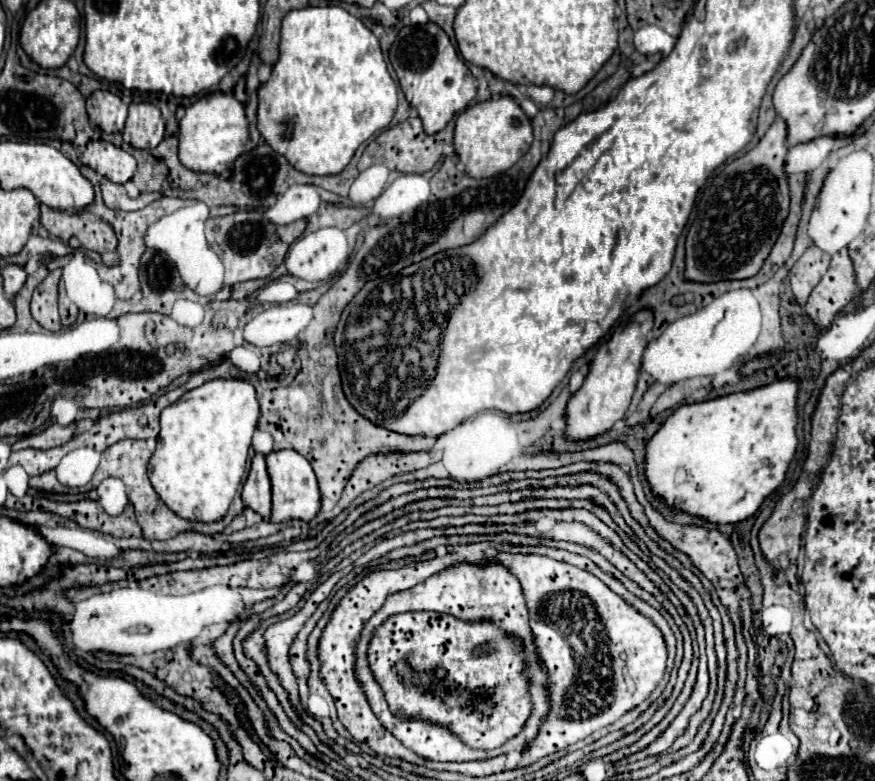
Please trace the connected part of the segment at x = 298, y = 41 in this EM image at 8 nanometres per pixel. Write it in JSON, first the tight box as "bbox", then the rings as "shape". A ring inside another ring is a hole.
{"bbox":[258,5,396,175],"shape":[[[338,5],[304,7],[282,19],[280,57],[270,79],[258,89],[258,131],[292,167],[306,175],[338,175],[364,141],[390,125],[396,103],[396,85],[386,69],[380,43],[360,19]]]}

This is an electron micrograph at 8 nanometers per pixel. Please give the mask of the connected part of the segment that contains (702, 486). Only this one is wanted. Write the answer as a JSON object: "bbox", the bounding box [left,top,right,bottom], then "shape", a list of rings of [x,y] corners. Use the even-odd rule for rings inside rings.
{"bbox":[646,379,798,525],"shape":[[[784,379],[748,393],[678,407],[646,445],[646,481],[652,495],[670,509],[674,507],[714,525],[738,523],[754,515],[762,501],[784,481],[796,453],[796,395],[798,383]]]}

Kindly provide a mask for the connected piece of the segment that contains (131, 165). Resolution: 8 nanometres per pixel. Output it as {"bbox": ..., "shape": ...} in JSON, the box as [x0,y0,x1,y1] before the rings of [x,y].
{"bbox":[80,139,136,183],"shape":[[[102,139],[88,143],[86,151],[80,157],[80,163],[104,175],[112,183],[126,183],[136,173],[134,157]]]}

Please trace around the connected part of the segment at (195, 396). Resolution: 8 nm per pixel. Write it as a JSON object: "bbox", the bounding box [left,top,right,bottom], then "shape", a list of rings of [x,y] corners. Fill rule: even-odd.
{"bbox":[148,379,258,523],"shape":[[[212,379],[162,411],[158,447],[150,459],[148,475],[160,499],[176,515],[204,523],[226,515],[246,471],[258,415],[256,389],[244,379]]]}

